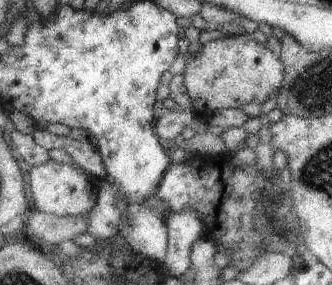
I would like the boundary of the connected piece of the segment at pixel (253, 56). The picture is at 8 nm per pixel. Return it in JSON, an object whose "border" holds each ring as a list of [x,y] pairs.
{"border":[[[245,33],[206,42],[197,54],[187,59],[183,75],[193,100],[193,110],[210,119],[216,111],[241,109],[251,103],[263,104],[278,94],[286,79],[286,65],[266,44],[259,44],[251,33]]]}

